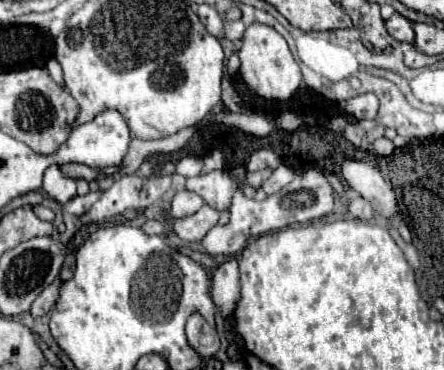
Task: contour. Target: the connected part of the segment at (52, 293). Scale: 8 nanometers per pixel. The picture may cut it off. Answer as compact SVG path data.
M51 284L51 286L47 286L47 288L37 296L37 300L33 302L33 306L31 306L31 316L39 318L39 316L47 314L47 312L55 306L55 302L57 302L57 298L59 298L59 288L61 288L61 284Z

